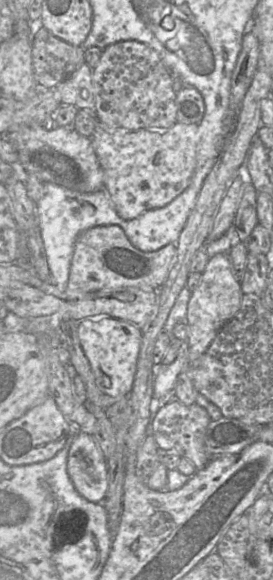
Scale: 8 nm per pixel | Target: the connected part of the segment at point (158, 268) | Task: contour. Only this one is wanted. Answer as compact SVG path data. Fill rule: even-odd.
M118 225L88 228L75 241L69 280L64 292L68 299L77 299L88 292L128 287L157 291L167 278L175 254L175 243L169 243L153 252L139 250L131 244Z

